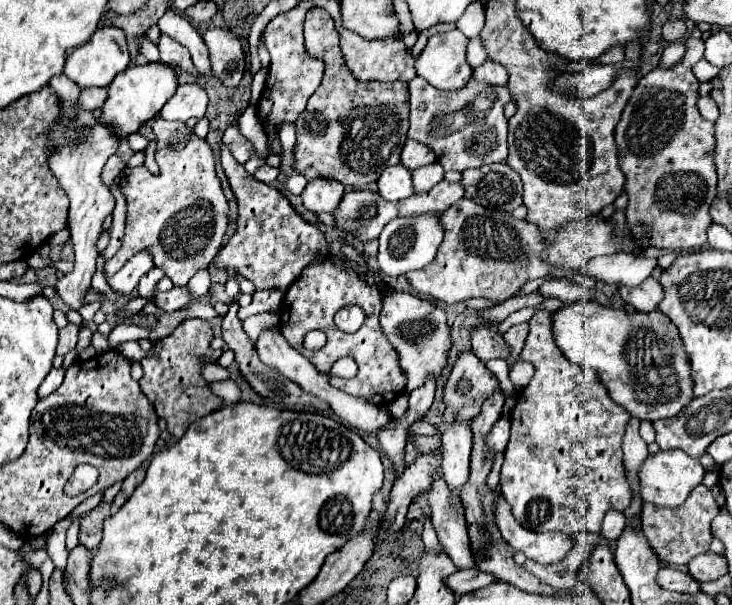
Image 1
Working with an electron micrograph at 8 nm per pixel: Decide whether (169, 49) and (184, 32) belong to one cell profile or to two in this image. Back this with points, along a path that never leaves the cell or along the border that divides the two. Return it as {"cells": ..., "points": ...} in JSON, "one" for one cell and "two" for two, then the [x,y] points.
{"cells":"two","points":[[161,34],[168,35],[168,37],[178,41],[180,45],[188,49],[194,67],[196,67],[199,74]]}

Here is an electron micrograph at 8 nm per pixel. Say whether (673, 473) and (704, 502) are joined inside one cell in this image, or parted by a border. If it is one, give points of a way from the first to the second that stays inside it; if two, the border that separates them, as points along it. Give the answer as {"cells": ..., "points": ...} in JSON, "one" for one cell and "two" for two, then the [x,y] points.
{"cells":"two","points":[[645,502],[675,509],[686,501],[692,489],[702,484]]}

